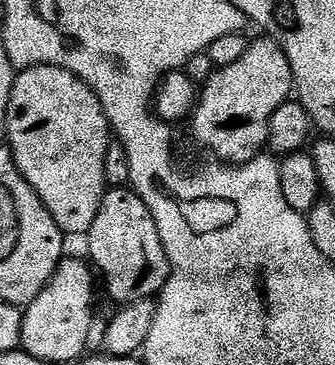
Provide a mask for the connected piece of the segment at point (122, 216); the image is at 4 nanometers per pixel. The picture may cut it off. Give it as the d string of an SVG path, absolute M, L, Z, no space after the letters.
M129 187L110 188L103 196L88 239L89 259L100 276L102 271L102 276L106 279L106 290L115 300L115 305L125 306L154 300L161 293L170 276L170 263L164 254L164 246L148 206L144 206L142 199Z

